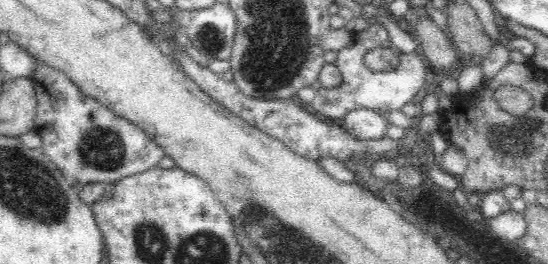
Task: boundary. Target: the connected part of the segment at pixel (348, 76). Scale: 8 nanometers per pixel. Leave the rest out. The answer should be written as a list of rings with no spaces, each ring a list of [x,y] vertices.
[[[373,23],[362,32],[353,34],[348,46],[335,52],[337,59],[334,65],[339,69],[340,84],[331,88],[321,87],[318,89],[310,105],[307,105],[307,110],[326,120],[340,121],[347,113],[358,108],[368,108],[384,115],[393,110],[401,110],[407,102],[411,102],[427,82],[425,75],[430,70],[429,65],[418,52],[401,53],[398,58],[399,65],[395,70],[371,71],[365,66],[364,57],[368,51],[376,47],[392,47],[391,39],[383,26]]]

